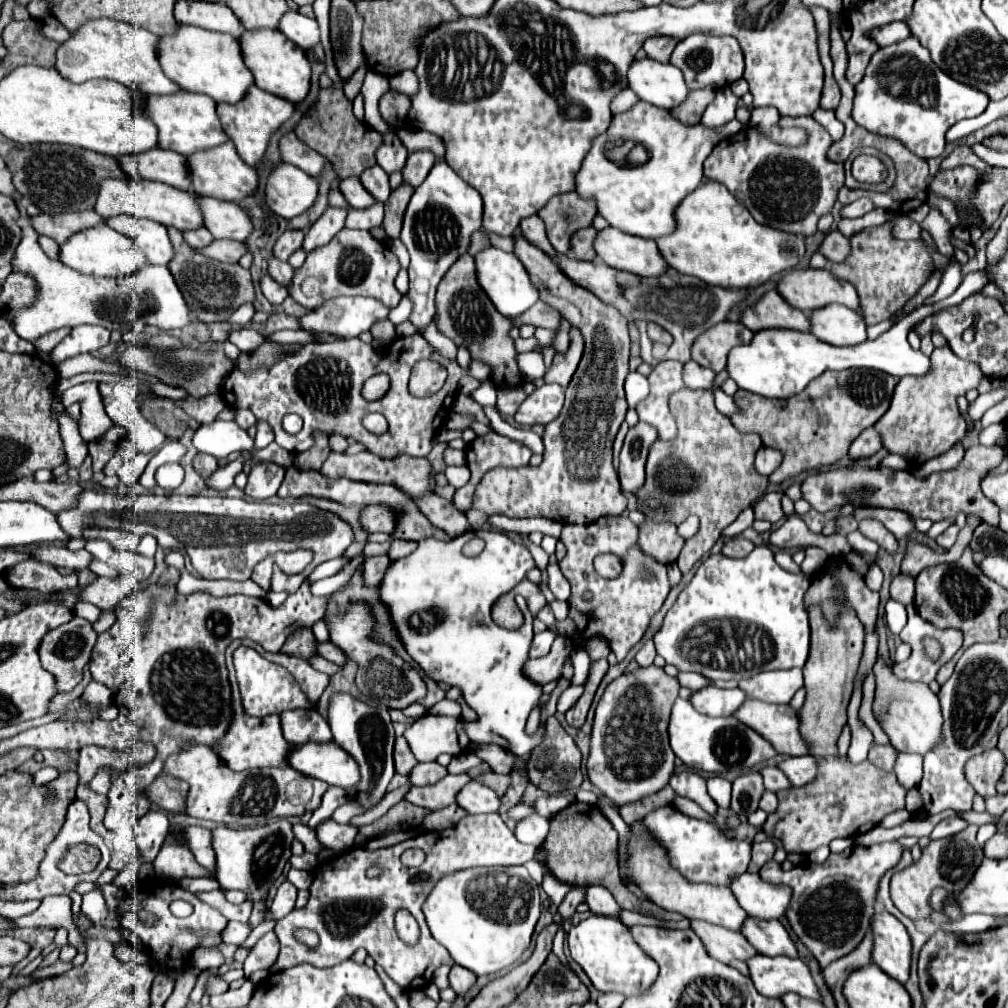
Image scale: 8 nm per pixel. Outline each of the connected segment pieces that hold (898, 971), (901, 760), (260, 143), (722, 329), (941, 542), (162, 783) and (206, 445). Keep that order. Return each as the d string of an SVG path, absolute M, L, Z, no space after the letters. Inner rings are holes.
M886 910L874 914L872 918L874 930L874 950L872 962L880 966L890 978L906 984L910 978L910 962L912 962L912 942L906 928Z
M898 754L898 760L896 760L896 768L894 768L894 774L898 778L898 782L912 790L918 786L918 782L922 780L922 756L918 754Z
M252 86L250 88L250 94L246 94L246 98L234 106L230 104L218 104L218 116L220 116L220 122L226 130L226 134L232 138L240 158L248 164L248 166L258 166L268 150L268 144L270 144L270 138L272 134L286 122L290 120L294 114L294 104L292 102L286 102L266 90L260 90L258 86Z
M720 322L706 330L692 348L692 358L706 368L712 368L714 372L720 372L726 368L728 352L734 346L748 344L754 338L754 332L748 330L744 324L736 322Z
M952 524L952 526L950 526L946 532L942 532L942 534L936 538L938 546L942 546L944 550L950 550L950 548L954 546L956 538L958 538L958 532L960 532L960 528L958 528L956 524Z
M162 774L158 780L154 780L150 784L150 788L146 790L150 802L158 804L160 808L168 810L168 812L178 812L184 814L186 810L186 794L188 794L188 786L186 782Z
M216 420L216 422L200 426L196 430L196 434L194 434L194 446L200 452L212 454L214 458L224 458L224 456L228 456L232 452L252 450L254 440L236 422Z

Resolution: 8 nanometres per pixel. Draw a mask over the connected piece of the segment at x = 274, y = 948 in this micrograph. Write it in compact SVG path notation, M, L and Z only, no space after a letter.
M266 932L256 946L250 950L246 962L244 962L244 972L246 978L250 978L256 970L266 968L270 964L274 964L274 960L278 958L278 938L274 932Z

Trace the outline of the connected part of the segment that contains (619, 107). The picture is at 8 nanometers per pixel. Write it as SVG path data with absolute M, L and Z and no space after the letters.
M626 88L612 100L610 110L612 110L612 114L622 114L622 112L630 110L630 106L634 106L636 102L638 102L638 96L630 88Z

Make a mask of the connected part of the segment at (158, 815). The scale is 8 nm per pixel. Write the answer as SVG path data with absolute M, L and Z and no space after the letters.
M150 810L138 820L138 842L140 842L140 850L144 852L142 854L144 862L154 862L154 854L160 852L168 828L170 828L168 816L158 810Z

